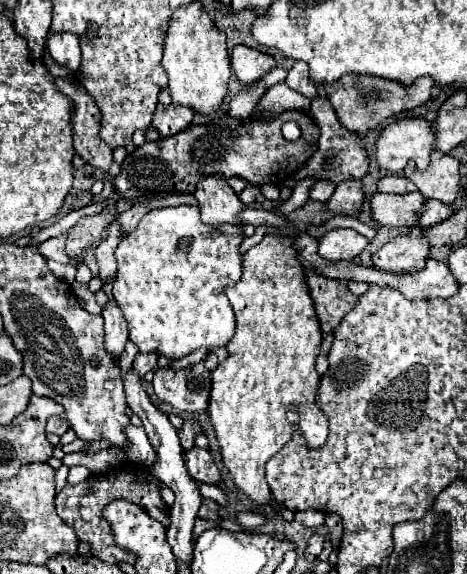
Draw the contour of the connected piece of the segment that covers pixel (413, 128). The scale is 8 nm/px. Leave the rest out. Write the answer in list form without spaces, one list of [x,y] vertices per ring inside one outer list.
[[[402,118],[392,124],[388,124],[382,132],[382,136],[376,142],[376,156],[382,170],[390,172],[402,172],[408,160],[416,162],[418,170],[426,170],[430,164],[430,156],[434,152],[434,126],[432,122],[426,122],[424,118]]]

